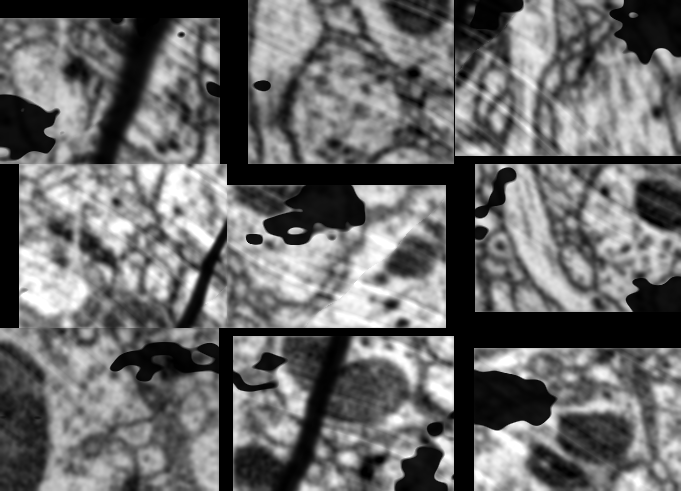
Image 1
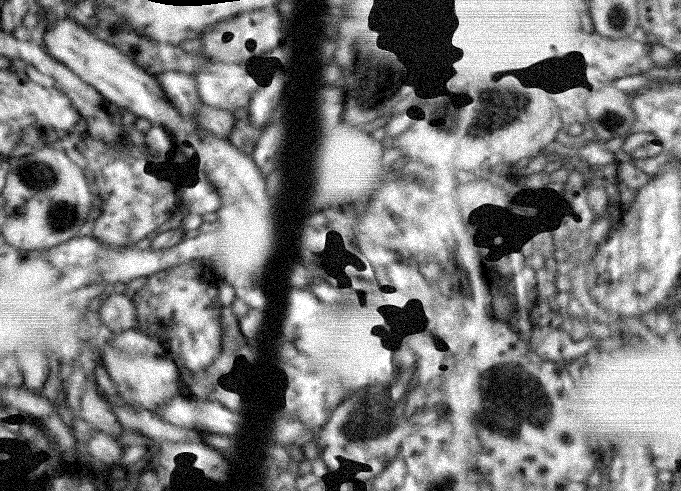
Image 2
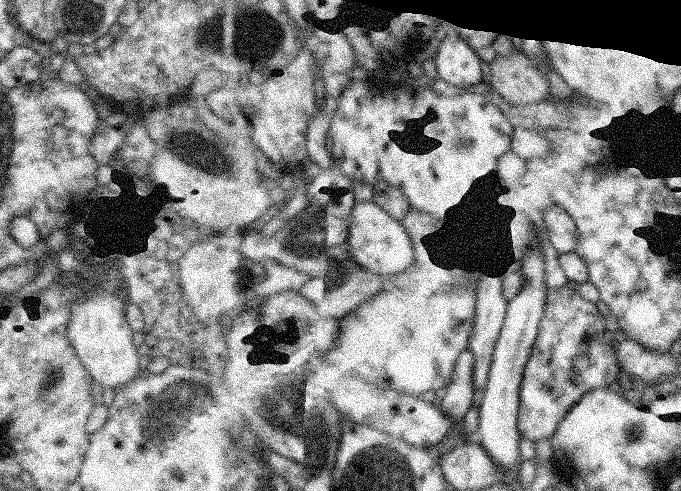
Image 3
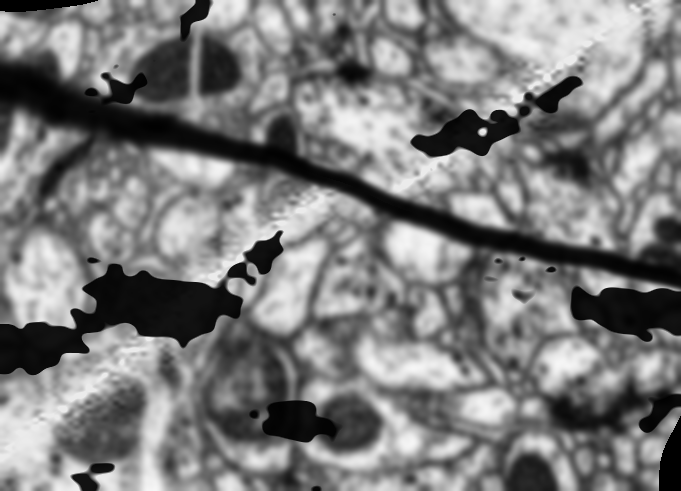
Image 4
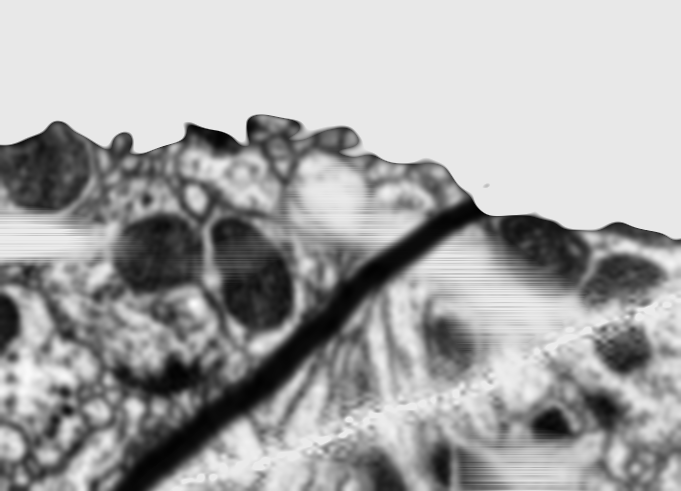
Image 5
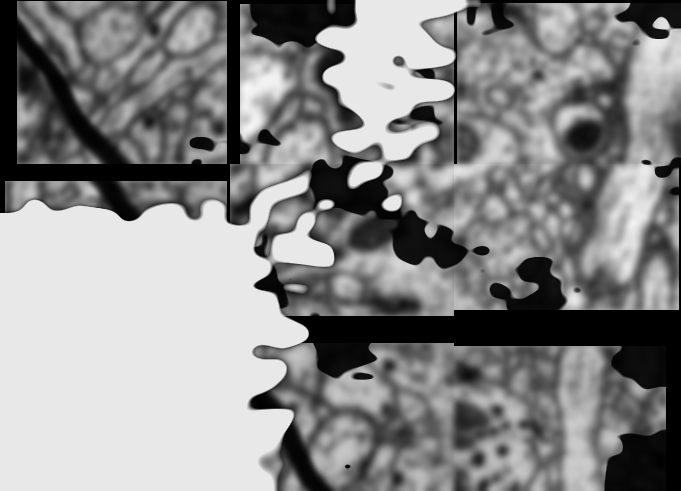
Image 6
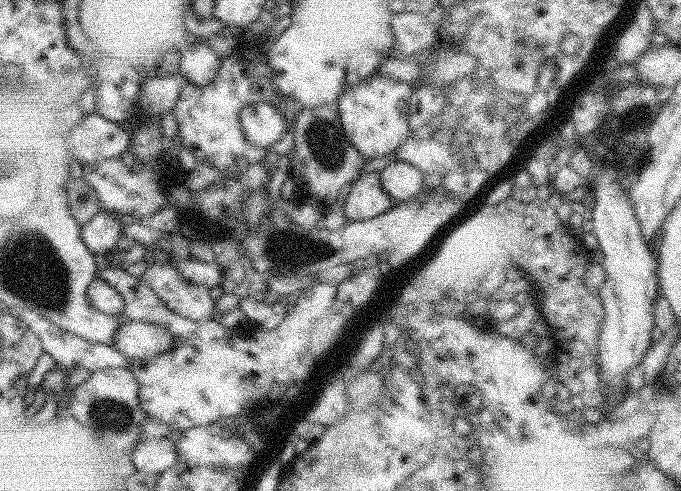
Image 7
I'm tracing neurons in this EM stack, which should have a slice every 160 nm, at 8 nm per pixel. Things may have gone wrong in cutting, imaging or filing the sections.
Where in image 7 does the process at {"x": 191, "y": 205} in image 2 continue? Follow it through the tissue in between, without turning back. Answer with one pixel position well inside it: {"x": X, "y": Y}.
{"x": 95, "y": 138}

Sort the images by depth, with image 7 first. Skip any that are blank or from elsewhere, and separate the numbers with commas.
7, 6, 2, 4, 3, 1, 5

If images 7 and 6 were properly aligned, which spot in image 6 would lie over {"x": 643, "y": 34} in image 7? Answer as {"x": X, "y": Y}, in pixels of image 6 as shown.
{"x": 584, "y": 51}

